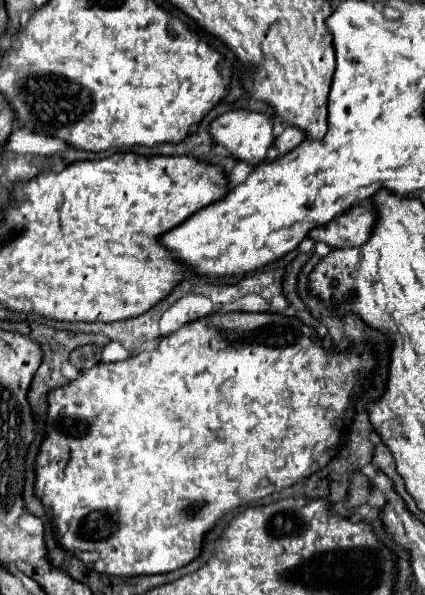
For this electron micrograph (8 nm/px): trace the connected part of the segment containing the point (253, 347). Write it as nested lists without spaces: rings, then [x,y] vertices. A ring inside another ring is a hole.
[[[215,311],[211,315],[205,315],[201,319],[195,319],[187,325],[183,325],[181,329],[169,333],[169,337],[161,337],[157,349],[153,351],[141,351],[137,355],[131,355],[129,359],[123,359],[123,361],[115,361],[115,363],[97,363],[95,367],[91,369],[85,369],[81,371],[81,375],[75,379],[75,381],[69,381],[67,385],[63,387],[57,387],[53,391],[47,393],[47,419],[45,419],[45,439],[41,441],[39,445],[39,453],[35,457],[35,497],[43,503],[43,505],[49,505],[51,509],[51,517],[55,521],[55,527],[57,527],[57,541],[61,547],[69,549],[77,559],[81,559],[87,567],[99,571],[99,573],[109,573],[109,575],[121,575],[121,577],[133,577],[133,575],[153,575],[153,573],[169,573],[169,571],[175,571],[183,565],[187,565],[191,559],[195,559],[199,555],[199,549],[201,549],[201,541],[203,541],[203,535],[207,533],[207,529],[213,527],[213,523],[223,517],[227,511],[239,507],[239,505],[245,505],[249,501],[255,501],[255,499],[261,499],[261,497],[267,497],[271,495],[273,491],[281,491],[285,487],[291,487],[293,483],[297,483],[299,479],[305,479],[309,477],[311,473],[319,471],[321,467],[327,465],[327,461],[339,451],[341,447],[341,433],[345,422],[345,411],[349,409],[349,405],[353,404],[354,388],[357,386],[359,379],[366,378],[365,371],[371,371],[375,367],[375,359],[371,357],[369,351],[357,351],[357,349],[351,349],[351,353],[331,353],[327,349],[323,349],[321,345],[321,339],[317,337],[317,331],[303,325],[301,321],[297,321],[295,317],[285,317],[285,315],[279,315],[279,313],[239,313],[239,311],[229,311],[229,313],[223,313],[223,311]]]

